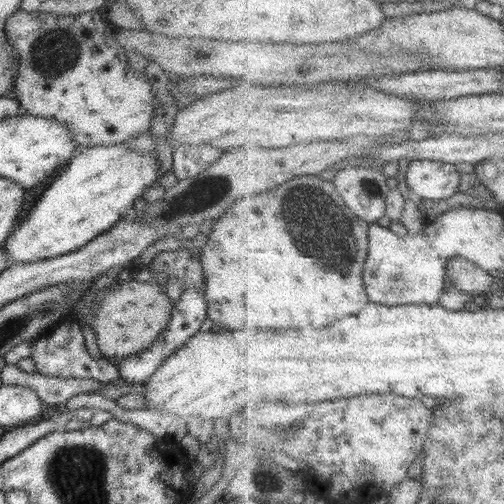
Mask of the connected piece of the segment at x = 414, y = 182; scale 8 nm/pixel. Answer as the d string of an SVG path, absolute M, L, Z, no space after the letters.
M418 159L409 165L406 173L407 184L411 192L420 201L440 203L442 200L454 196L460 190L462 173L458 172L457 164L436 160Z

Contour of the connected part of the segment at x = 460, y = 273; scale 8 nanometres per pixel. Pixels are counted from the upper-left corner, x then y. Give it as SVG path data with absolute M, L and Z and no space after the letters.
M462 257L450 260L448 272L458 288L474 293L475 296L482 292L487 293L497 277L480 265Z

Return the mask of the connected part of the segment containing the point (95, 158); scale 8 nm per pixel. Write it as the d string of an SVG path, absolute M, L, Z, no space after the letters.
M88 146L72 155L70 162L52 182L26 218L15 223L1 247L9 266L19 262L36 262L83 248L93 238L111 229L134 200L149 186L156 185L160 174L156 152L139 152L127 146Z

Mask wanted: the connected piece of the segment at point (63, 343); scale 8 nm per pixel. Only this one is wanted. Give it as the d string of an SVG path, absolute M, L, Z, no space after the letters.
M65 321L49 336L40 336L32 345L31 358L35 364L34 371L44 376L92 379L103 383L113 383L120 379L119 370L110 359L90 356L84 344L81 325L76 321Z

